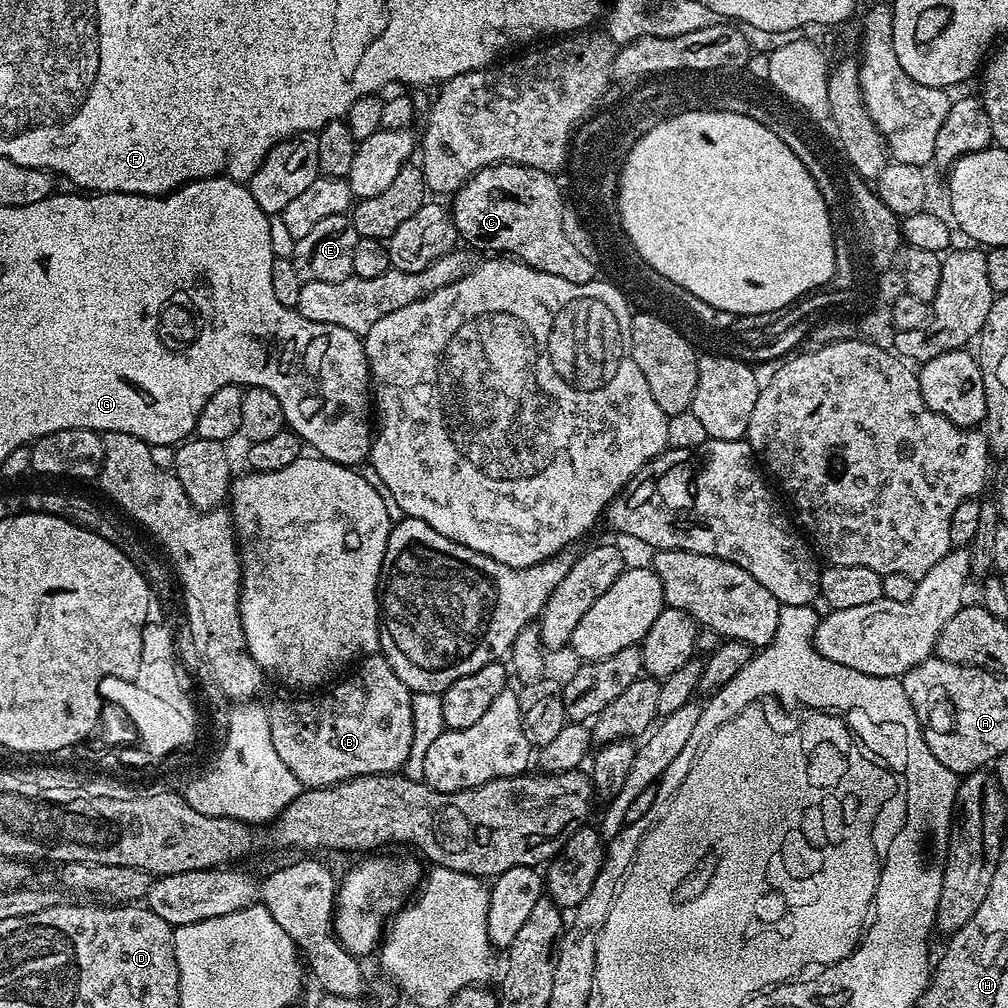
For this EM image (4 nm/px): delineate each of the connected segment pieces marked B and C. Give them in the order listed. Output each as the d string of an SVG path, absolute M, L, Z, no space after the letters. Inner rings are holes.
M382 654L363 657L352 670L333 690L332 696L324 696L321 700L280 700L268 708L274 750L278 750L278 758L286 762L290 774L294 774L305 789L329 788L359 776L396 774L407 762L412 738L413 693L408 691L402 678L394 674L390 662Z
M492 164L489 168L478 170L450 200L452 221L458 230L460 240L468 243L469 249L485 248L488 251L485 253L515 258L539 272L566 278L566 282L585 284L597 279L592 268L588 268L588 260L584 260L584 256L580 256L580 252L576 252L576 248L572 248L572 244L564 240L564 232L560 232L562 188L556 185L555 180L551 173L521 164Z

